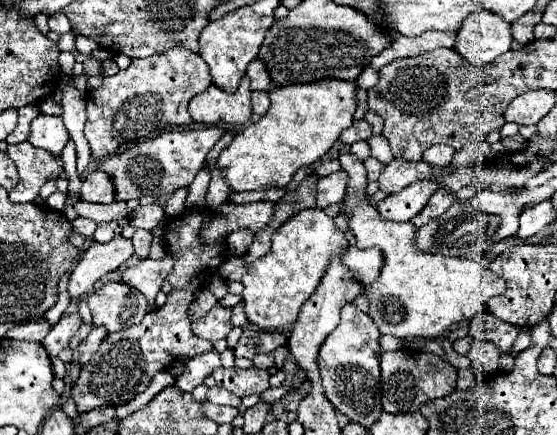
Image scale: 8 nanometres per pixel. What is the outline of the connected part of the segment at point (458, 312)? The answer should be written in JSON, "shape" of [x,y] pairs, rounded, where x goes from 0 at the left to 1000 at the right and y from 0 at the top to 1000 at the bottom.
{"shape":[[[630,347],[609,356],[612,389],[627,398],[627,430],[619,448],[616,490],[630,499],[627,526],[641,545],[641,568],[680,568],[688,577],[688,614],[680,641],[666,660],[655,660],[662,687],[662,729],[688,770],[709,770],[716,779],[792,775],[813,743],[846,738],[871,710],[871,697],[907,669],[907,641],[892,637],[856,600],[828,591],[799,591],[752,577],[745,568],[745,522],[738,508],[709,513],[673,499],[673,476],[662,471],[655,448],[659,393]]]}

